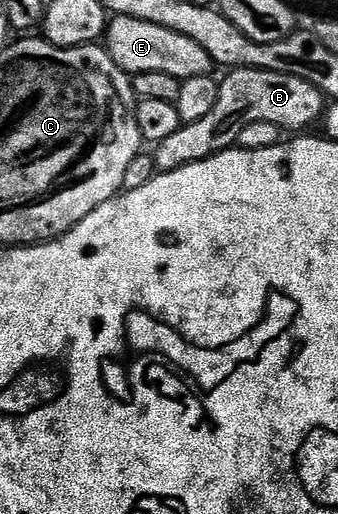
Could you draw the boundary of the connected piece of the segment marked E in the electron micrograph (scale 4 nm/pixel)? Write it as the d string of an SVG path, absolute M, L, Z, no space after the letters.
M111 16L104 34L104 48L116 63L116 67L120 67L126 75L160 71L183 82L193 77L207 76L212 69L208 51L204 51L200 43L188 39L188 35L180 35L180 31L168 31L168 27L160 27L144 19Z

